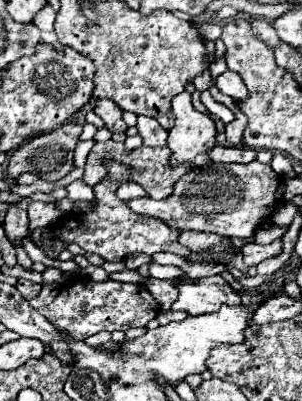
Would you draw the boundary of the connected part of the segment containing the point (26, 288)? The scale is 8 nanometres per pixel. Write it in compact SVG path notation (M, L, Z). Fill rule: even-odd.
M20 279L18 281L18 285L16 285L16 289L22 293L22 297L24 299L34 299L38 293L40 293L40 285L34 285L34 283L30 283L28 279Z

